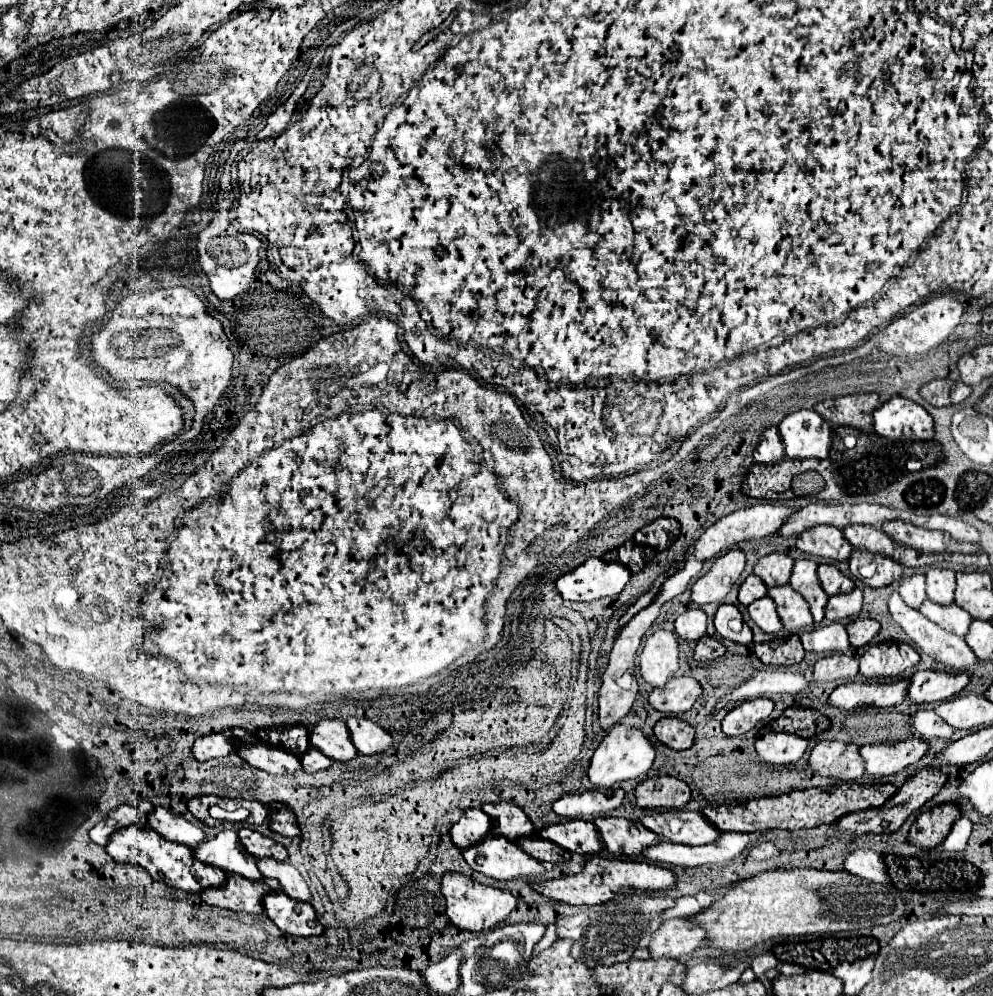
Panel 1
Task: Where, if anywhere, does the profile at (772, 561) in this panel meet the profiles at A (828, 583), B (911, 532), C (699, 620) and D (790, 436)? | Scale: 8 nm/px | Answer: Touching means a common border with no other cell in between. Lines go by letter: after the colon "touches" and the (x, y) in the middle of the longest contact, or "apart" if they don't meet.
A: apart
B: apart
C: apart
D: apart

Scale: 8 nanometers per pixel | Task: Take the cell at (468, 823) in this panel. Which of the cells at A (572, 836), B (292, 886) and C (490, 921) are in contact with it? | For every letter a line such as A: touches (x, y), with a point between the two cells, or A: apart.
A: apart
B: apart
C: apart

